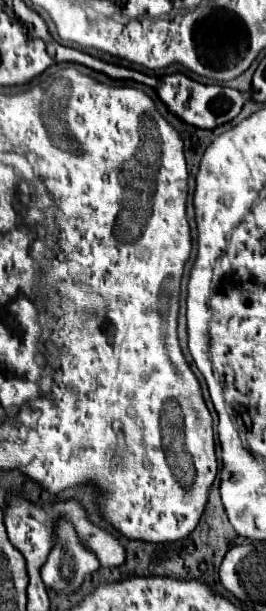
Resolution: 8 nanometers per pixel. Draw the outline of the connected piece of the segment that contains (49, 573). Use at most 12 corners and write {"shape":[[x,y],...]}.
{"shape":[[66,519],[54,527],[54,545],[40,567],[46,587],[80,589],[100,567]]}

